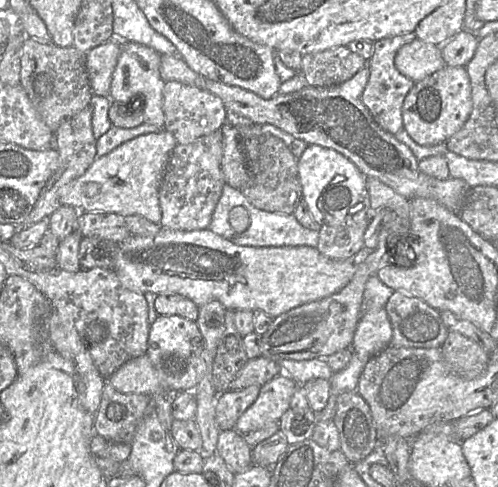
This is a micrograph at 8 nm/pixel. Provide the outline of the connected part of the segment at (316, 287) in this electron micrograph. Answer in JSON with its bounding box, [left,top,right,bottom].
[114,227,357,318]

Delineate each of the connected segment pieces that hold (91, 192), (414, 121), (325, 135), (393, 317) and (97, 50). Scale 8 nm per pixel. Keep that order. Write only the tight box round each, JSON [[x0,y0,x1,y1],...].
[[60,129,176,223],[402,66,472,146],[160,55,470,214],[384,291,448,348],[85,33,121,97]]

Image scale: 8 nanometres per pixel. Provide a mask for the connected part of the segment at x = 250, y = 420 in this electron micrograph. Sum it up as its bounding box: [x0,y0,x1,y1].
[235,374,299,435]

